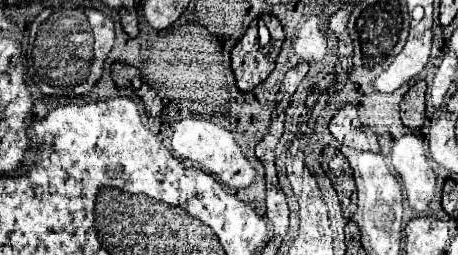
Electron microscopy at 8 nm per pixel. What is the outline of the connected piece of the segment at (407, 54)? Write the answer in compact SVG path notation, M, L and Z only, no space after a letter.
M427 18L427 48L403 46L403 50L395 56L393 64L373 80L371 88L377 92L395 92L399 86L409 82L425 68L425 64L429 62L429 50L431 50L431 20Z

